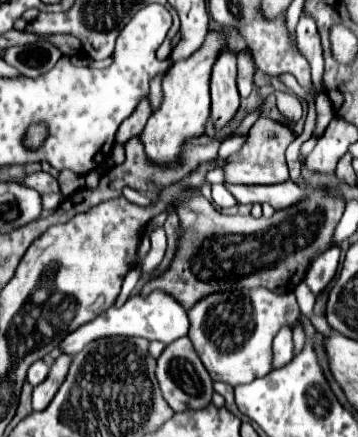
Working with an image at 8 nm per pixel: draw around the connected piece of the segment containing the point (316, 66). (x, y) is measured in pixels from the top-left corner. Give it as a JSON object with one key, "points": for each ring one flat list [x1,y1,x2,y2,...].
{"points":[[301,16,299,24,297,24,297,48,301,50,301,54,305,56,305,60,311,66,311,78,313,84,319,92,323,92,321,86,321,78,323,78,323,50,321,50,321,42,319,42,319,34,317,34,317,26,313,18]]}

